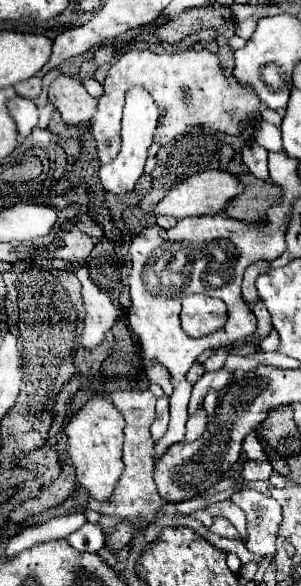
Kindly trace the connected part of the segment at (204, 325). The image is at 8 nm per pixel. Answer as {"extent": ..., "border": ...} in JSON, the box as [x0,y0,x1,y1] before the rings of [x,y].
{"extent":[180,295,228,337],"border":[[[188,295],[182,299],[182,313],[180,323],[186,335],[190,337],[204,337],[222,329],[228,321],[224,301],[206,297],[206,295]]]}

